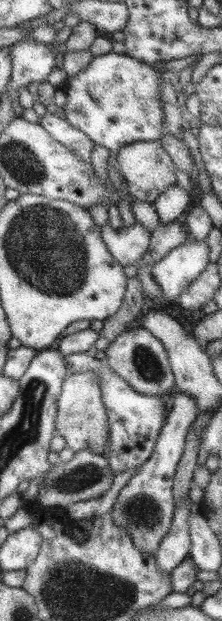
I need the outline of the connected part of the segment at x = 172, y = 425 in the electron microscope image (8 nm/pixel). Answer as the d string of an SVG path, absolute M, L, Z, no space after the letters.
M177 391L169 396L169 402L168 420L160 431L154 452L151 452L151 457L124 485L111 510L115 525L123 528L138 551L152 555L158 551L162 539L170 530L176 505L173 478L183 455L189 430L200 413L196 401L183 392Z

